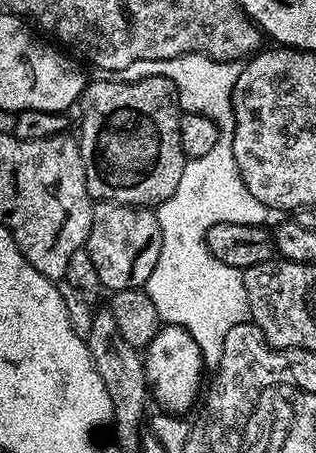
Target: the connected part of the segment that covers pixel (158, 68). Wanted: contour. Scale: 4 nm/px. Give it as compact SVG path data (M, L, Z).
M188 53L172 60L139 60L130 63L129 67L120 68L114 75L120 82L138 82L154 76L170 79L176 88L177 106L185 113L205 115L214 120L219 129L219 141L213 150L198 159L185 160L182 179L178 179L174 195L155 206L162 251L158 255L158 263L154 263L154 271L150 271L146 286L161 322L190 331L208 367L219 365L222 343L230 327L238 327L238 323L250 317L243 272L222 263L222 259L214 259L208 246L211 226L239 221L244 215L245 183L234 159L236 120L232 101L234 85L242 69L243 66L236 61L220 61L201 53Z

